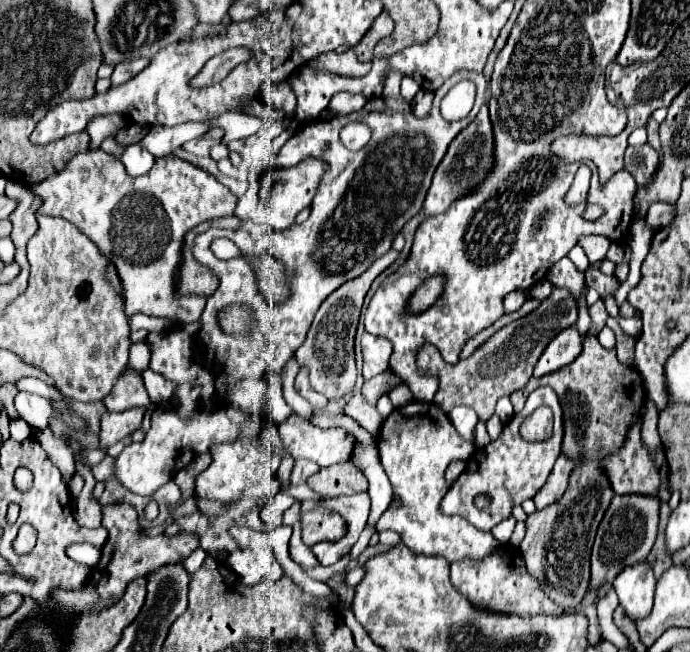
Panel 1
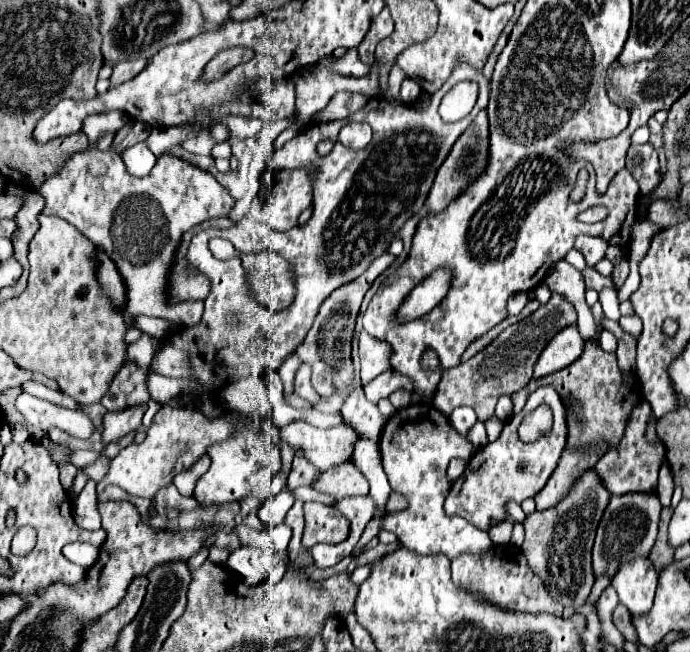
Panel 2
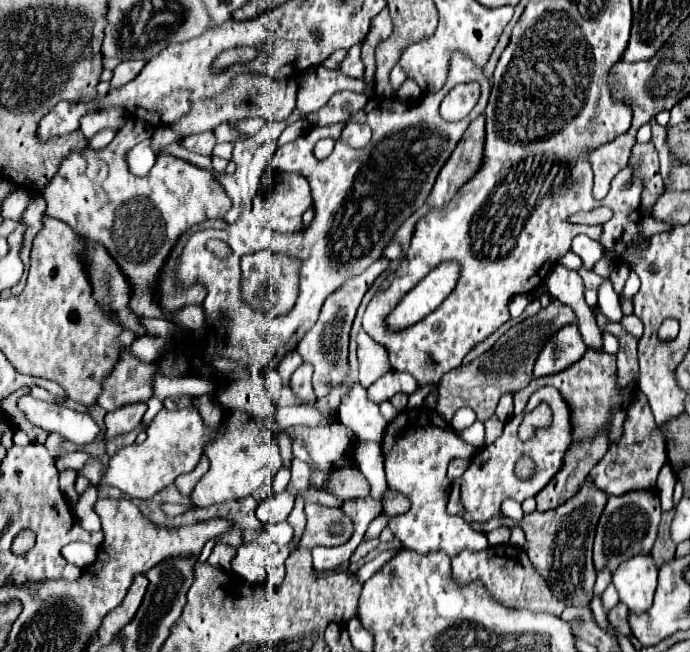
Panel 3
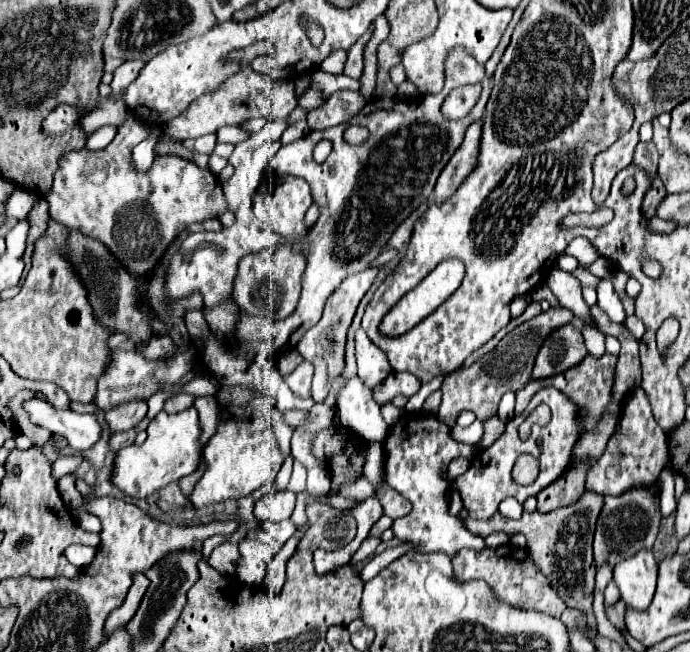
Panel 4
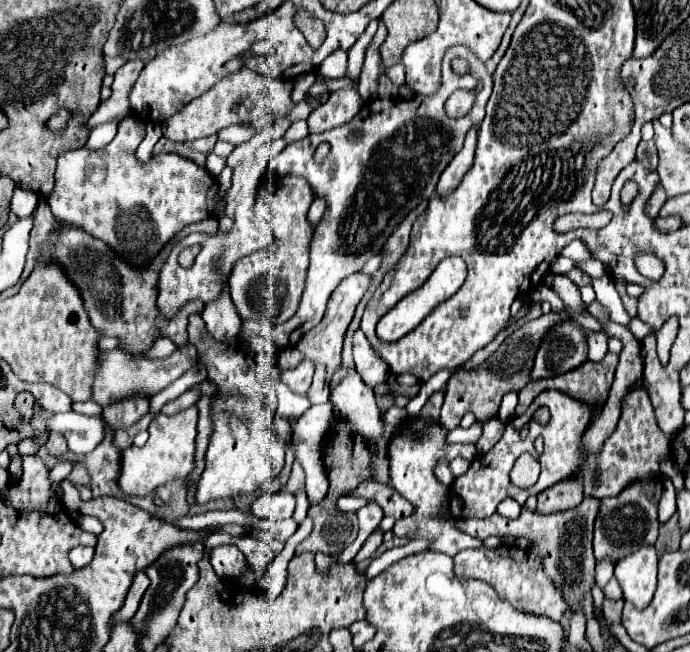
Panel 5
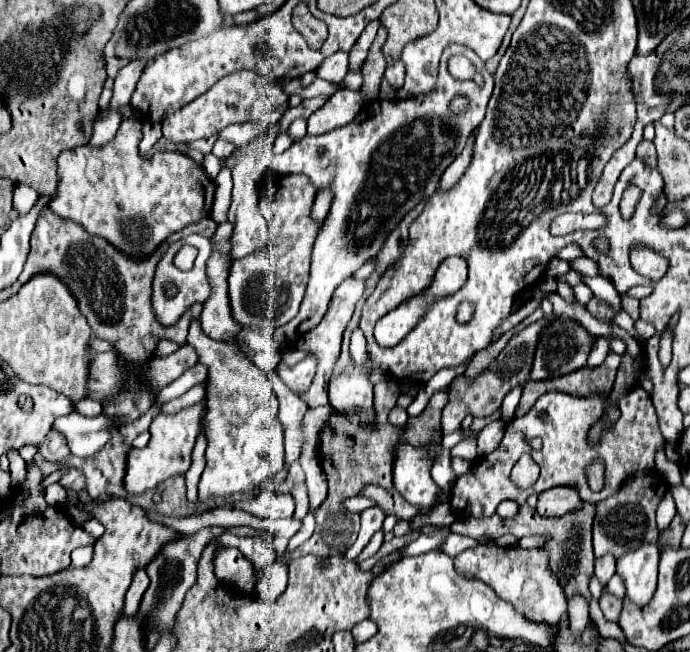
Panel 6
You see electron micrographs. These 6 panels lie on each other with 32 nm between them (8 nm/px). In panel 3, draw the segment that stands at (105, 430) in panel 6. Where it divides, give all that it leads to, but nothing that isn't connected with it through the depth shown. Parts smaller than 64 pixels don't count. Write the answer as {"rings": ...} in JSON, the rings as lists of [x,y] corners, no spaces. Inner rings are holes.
{"rings":[[[32,396],[20,398],[18,406],[34,426],[40,426],[48,432],[58,432],[76,446],[92,444],[100,432],[90,414],[80,414],[64,406],[36,400]]]}

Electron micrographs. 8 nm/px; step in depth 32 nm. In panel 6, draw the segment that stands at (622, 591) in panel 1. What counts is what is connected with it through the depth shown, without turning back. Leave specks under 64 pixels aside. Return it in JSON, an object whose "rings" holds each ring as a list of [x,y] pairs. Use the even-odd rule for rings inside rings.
{"rings":[[[642,544],[618,558],[618,574],[624,578],[626,596],[638,606],[646,606],[654,596],[658,558],[660,550],[656,544]]]}

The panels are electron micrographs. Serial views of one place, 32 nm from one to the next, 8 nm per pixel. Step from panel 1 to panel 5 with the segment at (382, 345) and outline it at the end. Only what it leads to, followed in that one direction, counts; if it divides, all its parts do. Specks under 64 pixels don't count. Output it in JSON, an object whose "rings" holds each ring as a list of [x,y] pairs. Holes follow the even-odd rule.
{"rings":[[[362,330],[354,332],[352,356],[354,356],[354,364],[356,364],[358,372],[370,386],[384,382],[386,376],[390,374],[388,366],[384,366],[384,362],[380,362],[380,358],[376,358],[376,352],[368,346],[368,340],[364,338]]]}

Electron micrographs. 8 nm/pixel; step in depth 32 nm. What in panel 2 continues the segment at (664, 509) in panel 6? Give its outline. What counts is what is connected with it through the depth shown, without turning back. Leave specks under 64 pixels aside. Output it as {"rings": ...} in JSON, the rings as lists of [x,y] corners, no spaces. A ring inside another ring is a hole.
{"rings":[[[664,464],[664,466],[660,468],[660,478],[658,478],[658,488],[656,488],[658,498],[660,498],[660,502],[662,502],[664,508],[670,507],[671,505],[672,490],[674,490],[672,472],[670,472],[670,466]]]}

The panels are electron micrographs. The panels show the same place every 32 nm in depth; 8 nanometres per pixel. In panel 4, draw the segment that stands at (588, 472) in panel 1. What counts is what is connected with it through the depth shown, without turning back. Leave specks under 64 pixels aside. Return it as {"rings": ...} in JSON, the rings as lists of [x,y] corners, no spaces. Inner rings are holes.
{"rings":[[[604,354],[604,358],[596,360],[596,358],[588,358],[586,362],[580,362],[580,366],[574,366],[572,370],[566,370],[560,376],[552,376],[552,378],[542,378],[542,380],[530,380],[528,386],[524,390],[520,390],[516,394],[516,404],[514,413],[520,415],[526,406],[528,406],[528,392],[538,392],[544,386],[552,386],[558,388],[562,394],[566,394],[568,398],[572,398],[572,402],[576,402],[582,408],[582,430],[590,430],[604,414],[604,408],[608,406],[608,398],[612,396],[612,384],[614,384],[614,368],[616,368],[616,356],[614,354]],[[584,492],[580,502],[548,514],[524,512],[520,520],[510,520],[497,512],[488,520],[464,520],[464,526],[468,532],[472,530],[472,534],[478,534],[482,538],[499,531],[506,532],[508,536],[524,534],[528,540],[528,552],[536,558],[536,566],[540,566],[542,574],[550,578],[552,588],[560,594],[560,598],[568,606],[586,612],[588,618],[594,618],[592,590],[594,590],[596,564],[592,558],[592,538],[602,502],[604,498],[600,498],[598,494]]]}

